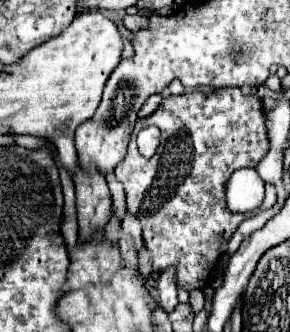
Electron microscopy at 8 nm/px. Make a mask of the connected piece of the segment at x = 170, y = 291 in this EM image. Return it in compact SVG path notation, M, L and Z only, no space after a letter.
M168 267L160 273L158 279L158 293L160 293L160 307L170 313L178 305L178 291L176 291L176 267Z

